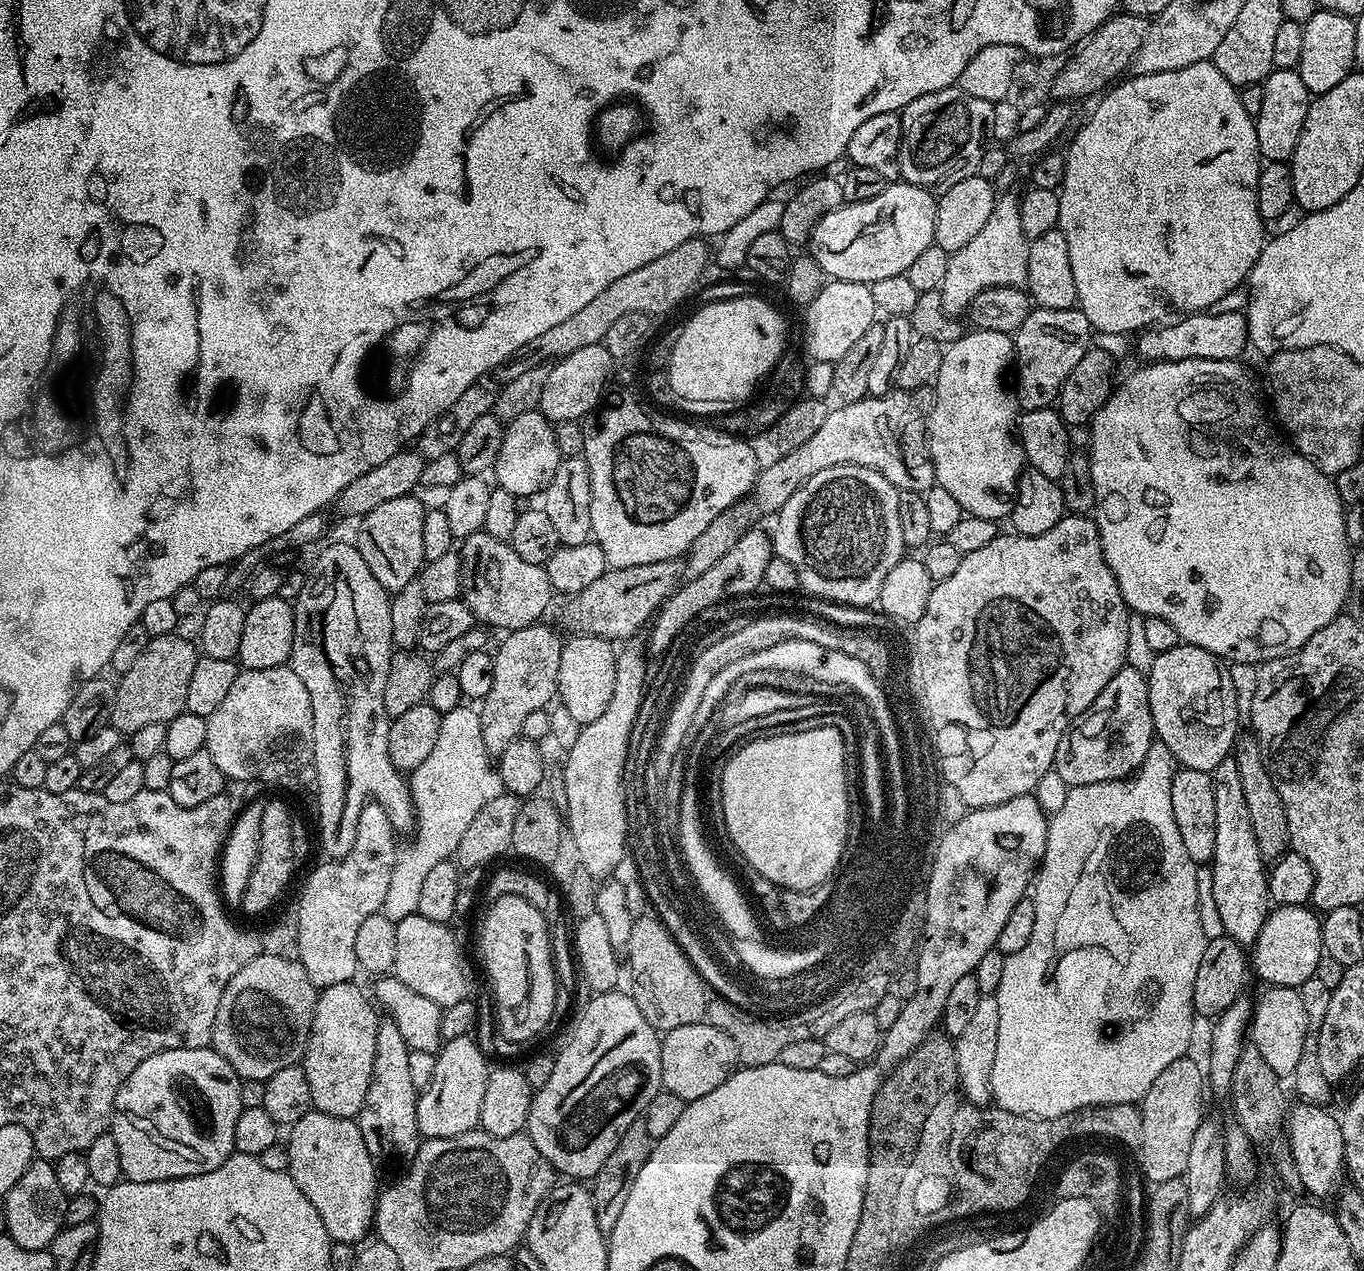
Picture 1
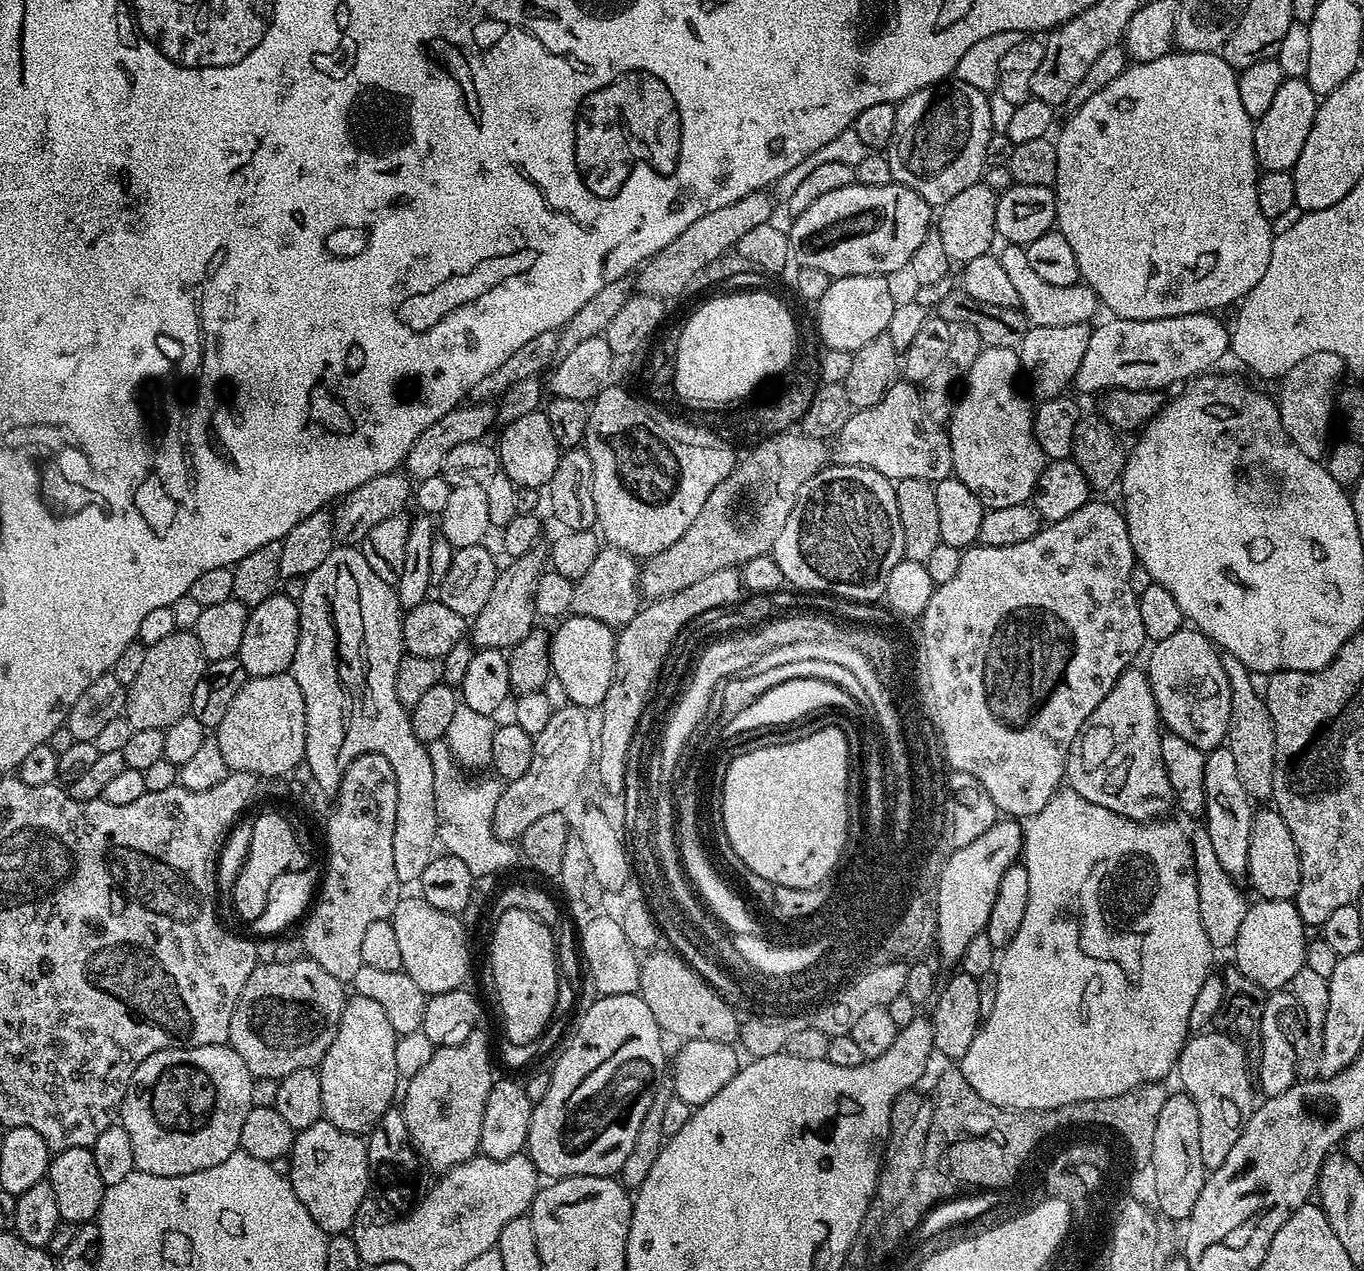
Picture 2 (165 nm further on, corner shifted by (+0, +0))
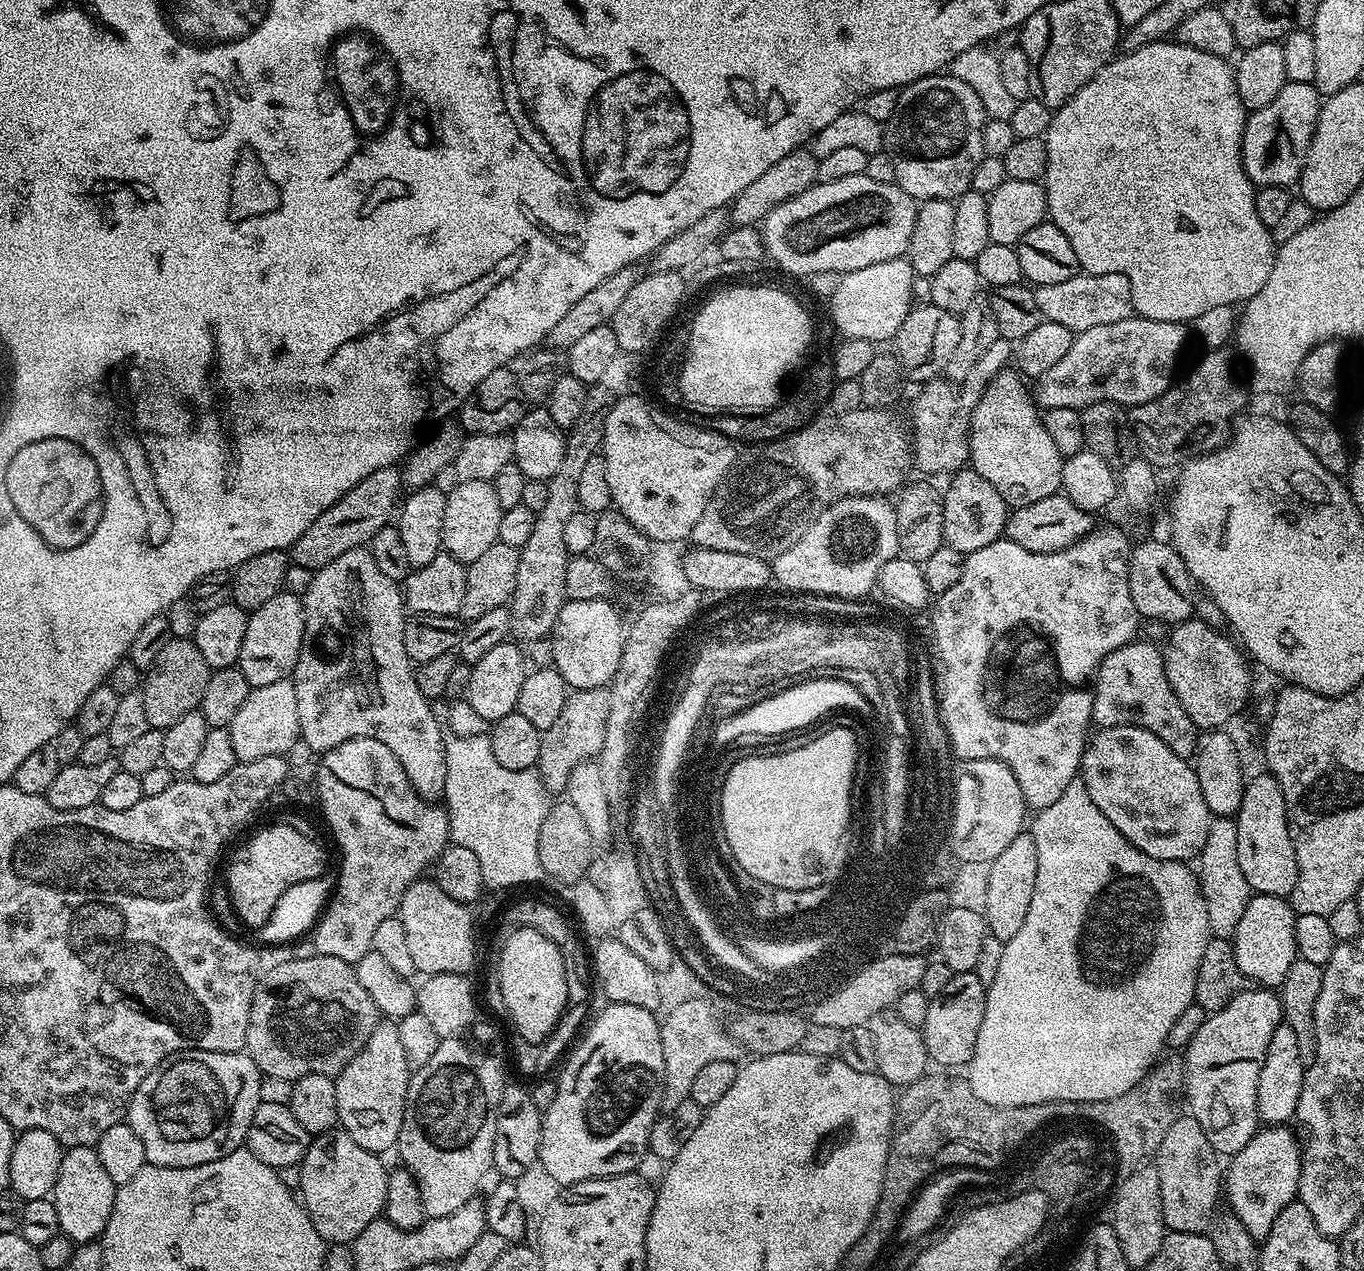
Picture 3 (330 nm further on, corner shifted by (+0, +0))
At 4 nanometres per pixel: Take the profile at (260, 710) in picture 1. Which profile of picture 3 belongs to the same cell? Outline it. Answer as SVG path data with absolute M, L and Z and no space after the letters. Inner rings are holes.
M286 679L282 682L270 682L270 686L252 688L246 702L242 702L242 707L238 709L238 714L234 714L227 729L230 742L234 742L237 761L287 754L295 740L300 738L295 683L291 679Z

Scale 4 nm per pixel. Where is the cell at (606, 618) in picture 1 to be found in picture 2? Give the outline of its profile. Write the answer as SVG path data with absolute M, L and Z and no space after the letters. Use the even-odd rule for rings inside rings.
M799 430L779 432L769 440L755 445L748 457L741 459L732 472L714 490L710 490L710 498L706 498L706 506L702 506L702 514L694 518L690 530L674 542L674 546L666 546L658 554L647 557L640 570L640 591L649 601L660 600L670 594L678 594L678 590L686 590L686 586L694 586L706 574L721 569L725 564L745 564L750 558L769 555L778 542L778 534L782 534L782 526L786 526L786 518L790 518L790 510L794 510L794 502L798 502L798 494L802 486L814 474L818 474L830 460L830 448L825 441L805 436Z

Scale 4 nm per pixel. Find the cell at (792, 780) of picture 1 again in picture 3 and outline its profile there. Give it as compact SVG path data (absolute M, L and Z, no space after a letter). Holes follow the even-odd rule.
M829 727L814 742L806 742L798 750L790 750L786 754L774 754L773 756L761 756L757 754L745 755L744 760L738 761L736 765L729 770L728 777L724 783L724 789L720 795L721 826L724 827L725 840L729 844L730 850L736 859L737 869L748 876L753 876L756 880L761 880L764 884L769 884L769 889L790 891L809 890L818 886L823 880L824 871L827 870L827 864L837 849L839 840L842 837L842 830L845 829L845 816L847 809L850 808L848 799L848 781L854 776L855 756L857 754L858 736L848 728Z

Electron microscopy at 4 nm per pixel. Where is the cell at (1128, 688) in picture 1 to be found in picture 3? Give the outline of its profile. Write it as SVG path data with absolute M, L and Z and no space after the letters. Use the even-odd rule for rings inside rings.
M1119 724L1113 728L1100 728L1097 733L1096 737L1093 735L1087 741L1084 757L1080 759L1080 771L1078 773L1079 779L1083 780L1086 786L1086 794L1090 794L1090 802L1094 802L1094 806L1098 806L1098 810L1102 810L1102 814L1106 814L1106 818L1110 818L1110 822L1114 822L1114 826L1118 826L1120 833L1135 848L1142 850L1142 854L1150 854L1150 858L1158 858L1159 860L1195 861L1206 842L1210 822L1214 819L1211 810L1206 806L1206 798L1202 798L1202 786L1198 786L1198 774L1195 767L1185 757L1174 754L1174 750L1170 750L1170 746L1166 746L1166 742L1162 742L1162 738L1150 734L1150 730L1139 728L1137 724Z

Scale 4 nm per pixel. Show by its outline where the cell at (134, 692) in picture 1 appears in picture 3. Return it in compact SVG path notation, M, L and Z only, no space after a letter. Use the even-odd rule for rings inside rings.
M191 638L186 640L172 639L154 658L154 666L142 676L142 691L146 702L146 718L149 728L161 730L174 726L178 718L199 709L206 694L206 682L210 669L206 658L198 651L198 646Z

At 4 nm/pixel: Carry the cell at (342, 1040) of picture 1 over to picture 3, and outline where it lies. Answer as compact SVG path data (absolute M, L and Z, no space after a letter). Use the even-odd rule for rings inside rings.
M377 1023L366 1046L362 1046L360 1053L335 1077L339 1127L348 1132L358 1146L371 1152L384 1154L387 1148L395 1149L404 1121L409 1079L410 1069L396 1024Z

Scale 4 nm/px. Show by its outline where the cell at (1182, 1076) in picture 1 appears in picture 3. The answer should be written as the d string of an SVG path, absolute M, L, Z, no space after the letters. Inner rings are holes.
M1182 1114L1178 1122L1166 1130L1166 1138L1162 1138L1162 1146L1158 1146L1154 1163L1158 1170L1165 1229L1207 1233L1214 1220L1212 1211L1216 1208L1216 1199L1222 1196L1222 1160L1210 1146L1206 1130L1198 1126L1191 1114Z

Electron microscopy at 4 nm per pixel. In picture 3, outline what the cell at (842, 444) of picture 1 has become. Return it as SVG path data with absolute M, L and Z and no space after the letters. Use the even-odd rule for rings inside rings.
M997 338L986 346L982 358L974 362L970 374L959 384L951 380L937 378L929 380L912 400L912 424L910 420L910 439L912 458L915 467L924 472L948 472L955 474L969 463L970 434L972 433L972 414L988 384L1000 372L1009 367L1014 356L1013 341Z

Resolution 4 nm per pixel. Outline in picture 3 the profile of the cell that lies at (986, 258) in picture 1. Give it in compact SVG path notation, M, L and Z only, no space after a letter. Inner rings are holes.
M1081 274L1070 278L1067 282L1054 282L1042 284L1035 289L1036 301L1041 317L1050 322L1058 322L1058 326L1066 326L1074 334L1094 330L1094 326L1110 326L1110 322L1122 322L1128 316L1133 315L1132 291L1130 282L1122 274L1094 274L1093 276Z

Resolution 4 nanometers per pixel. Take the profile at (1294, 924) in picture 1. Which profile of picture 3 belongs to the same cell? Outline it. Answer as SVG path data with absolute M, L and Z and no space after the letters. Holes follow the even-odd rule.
M1256 894L1246 906L1231 941L1238 970L1242 970L1242 974L1246 974L1246 978L1253 985L1276 990L1286 974L1290 974L1290 966L1298 958L1294 942L1296 917L1291 903L1283 896Z

